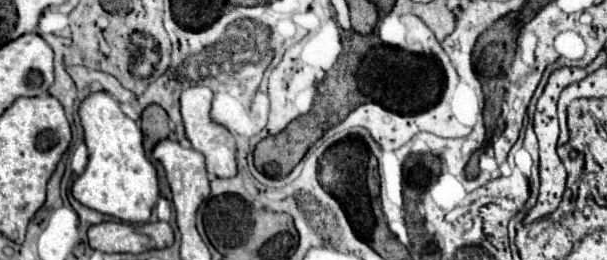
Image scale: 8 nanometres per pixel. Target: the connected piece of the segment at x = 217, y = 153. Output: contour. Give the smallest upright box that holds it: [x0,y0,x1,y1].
[180,85,236,177]

